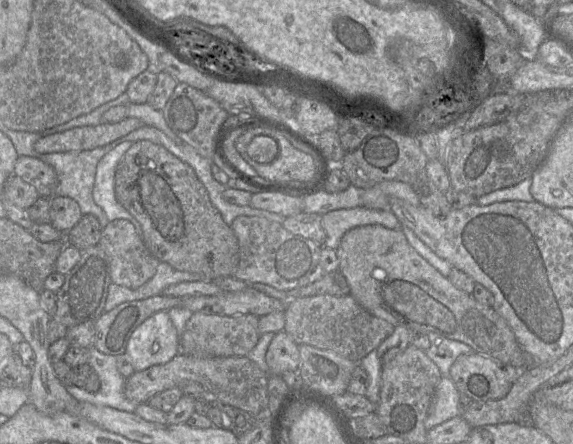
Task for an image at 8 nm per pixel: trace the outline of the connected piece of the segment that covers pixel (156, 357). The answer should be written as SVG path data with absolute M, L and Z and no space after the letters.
M168 311L154 313L131 334L126 354L135 371L165 364L180 353L179 335Z

